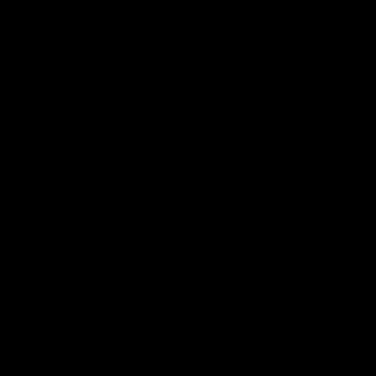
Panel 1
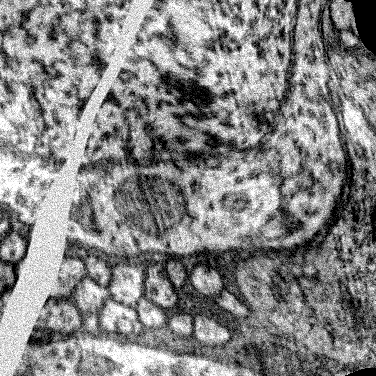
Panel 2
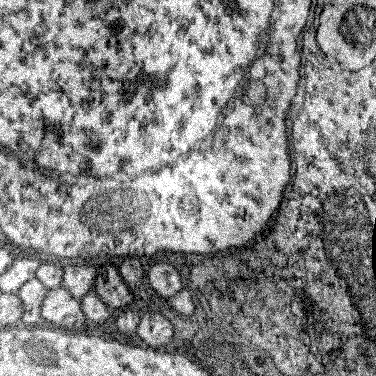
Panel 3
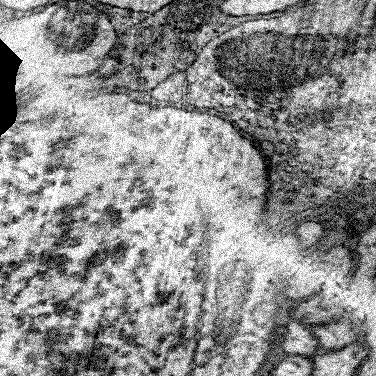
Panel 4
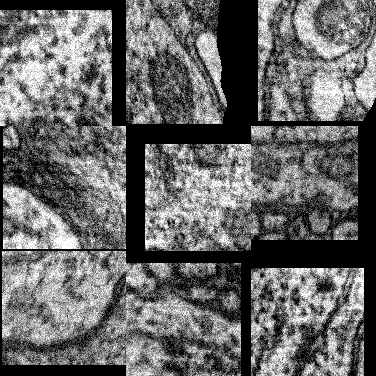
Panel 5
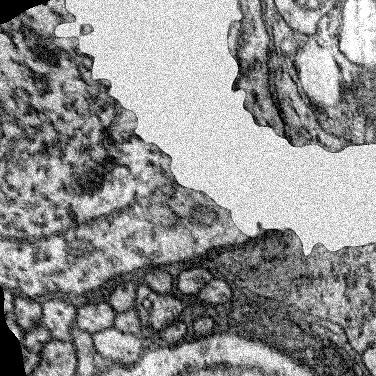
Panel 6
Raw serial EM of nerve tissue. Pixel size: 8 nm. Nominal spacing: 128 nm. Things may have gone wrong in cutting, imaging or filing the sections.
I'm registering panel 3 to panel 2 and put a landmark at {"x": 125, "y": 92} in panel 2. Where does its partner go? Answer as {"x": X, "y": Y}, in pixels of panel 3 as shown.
{"x": 111, "y": 101}

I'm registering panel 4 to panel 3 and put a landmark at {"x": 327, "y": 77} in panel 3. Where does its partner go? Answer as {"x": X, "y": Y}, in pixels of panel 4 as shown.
{"x": 120, "y": 64}

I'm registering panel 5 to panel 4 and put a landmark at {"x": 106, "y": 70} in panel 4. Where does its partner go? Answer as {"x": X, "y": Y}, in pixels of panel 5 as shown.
{"x": 293, "y": 44}

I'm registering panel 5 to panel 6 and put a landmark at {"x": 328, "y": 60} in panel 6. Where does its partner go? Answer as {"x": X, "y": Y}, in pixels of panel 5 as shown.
{"x": 335, "y": 90}

